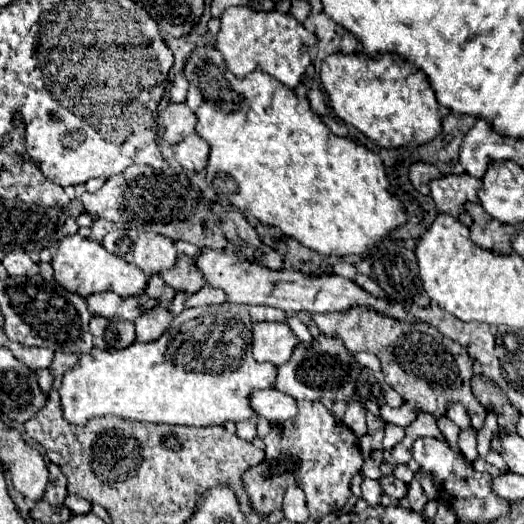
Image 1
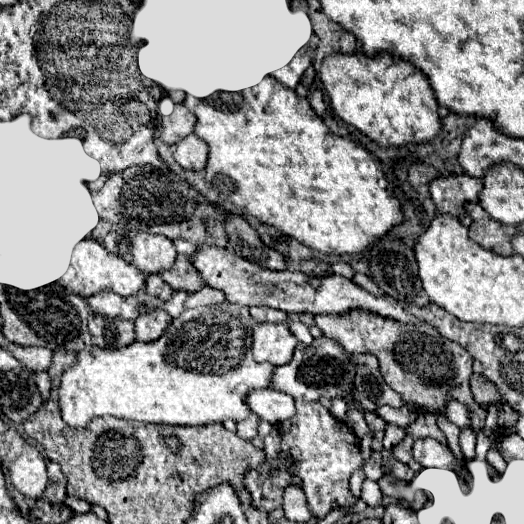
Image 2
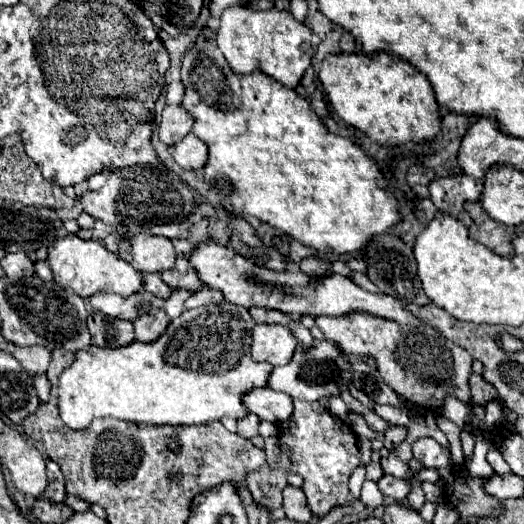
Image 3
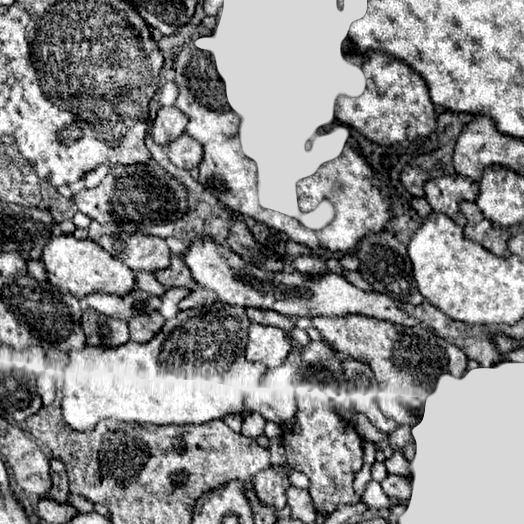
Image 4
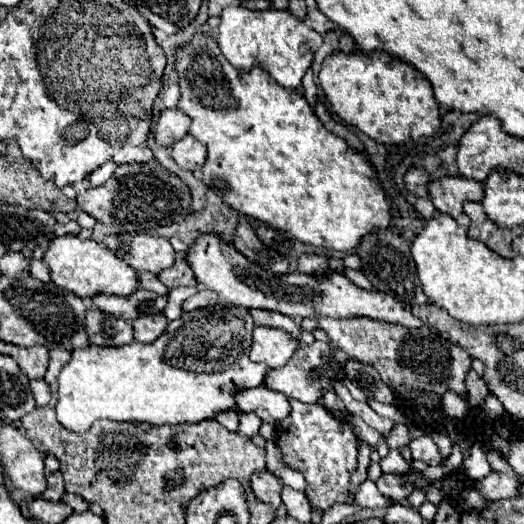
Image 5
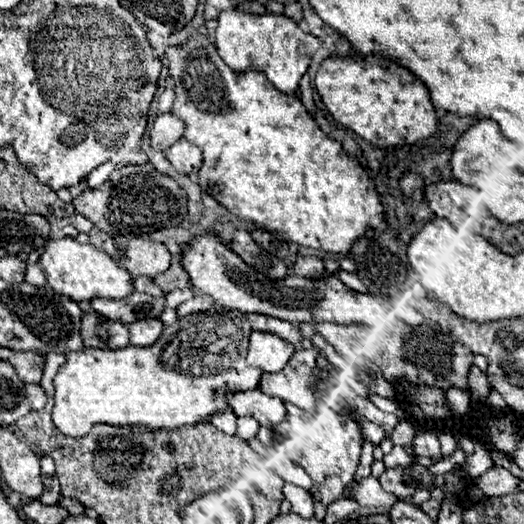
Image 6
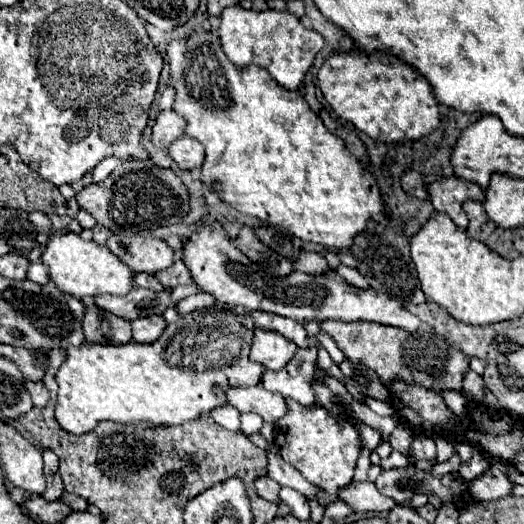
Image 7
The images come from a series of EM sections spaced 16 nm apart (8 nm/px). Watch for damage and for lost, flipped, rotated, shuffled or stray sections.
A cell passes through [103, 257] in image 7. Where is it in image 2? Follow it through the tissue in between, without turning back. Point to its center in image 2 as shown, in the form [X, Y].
[84, 267]

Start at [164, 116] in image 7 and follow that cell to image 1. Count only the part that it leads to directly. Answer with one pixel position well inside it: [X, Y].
[180, 121]

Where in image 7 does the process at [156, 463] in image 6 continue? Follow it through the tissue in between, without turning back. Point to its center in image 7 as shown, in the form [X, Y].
[142, 476]

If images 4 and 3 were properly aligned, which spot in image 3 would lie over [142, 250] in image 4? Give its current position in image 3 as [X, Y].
[147, 250]

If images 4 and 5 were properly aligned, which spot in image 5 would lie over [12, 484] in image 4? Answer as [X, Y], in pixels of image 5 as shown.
[7, 484]

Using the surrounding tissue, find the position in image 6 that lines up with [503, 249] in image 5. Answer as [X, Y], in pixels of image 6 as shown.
[506, 245]

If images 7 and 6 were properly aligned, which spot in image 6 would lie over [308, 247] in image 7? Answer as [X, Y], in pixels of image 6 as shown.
[305, 251]

